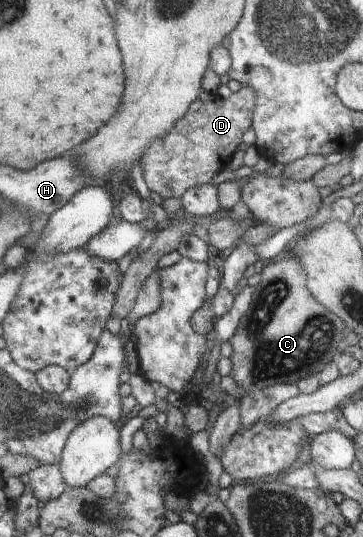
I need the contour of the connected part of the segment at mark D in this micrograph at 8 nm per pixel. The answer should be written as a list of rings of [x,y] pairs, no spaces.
[[[242,85],[239,91],[232,92],[226,99],[219,94],[201,90],[201,95],[190,105],[186,115],[169,132],[155,139],[143,153],[143,177],[149,191],[166,200],[181,197],[189,187],[211,184],[211,179],[221,169],[228,169],[231,157],[243,139],[243,133],[251,127],[254,107],[255,92],[249,85]]]

